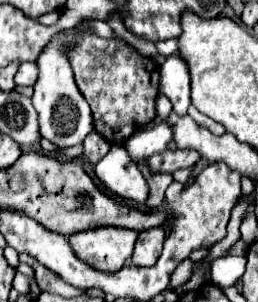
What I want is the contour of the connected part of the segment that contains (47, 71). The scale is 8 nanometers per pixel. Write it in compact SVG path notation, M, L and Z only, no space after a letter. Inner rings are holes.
M64 30L52 38L48 48L38 56L38 82L34 84L34 96L32 104L38 112L38 124L40 124L40 136L50 140L58 152L64 148L70 148L74 144L82 144L82 140L94 130L92 128L92 112L88 108L88 102L84 96L80 96L80 90L76 88L76 82L72 80L72 70L68 64L68 48L66 42L74 40L82 30Z

